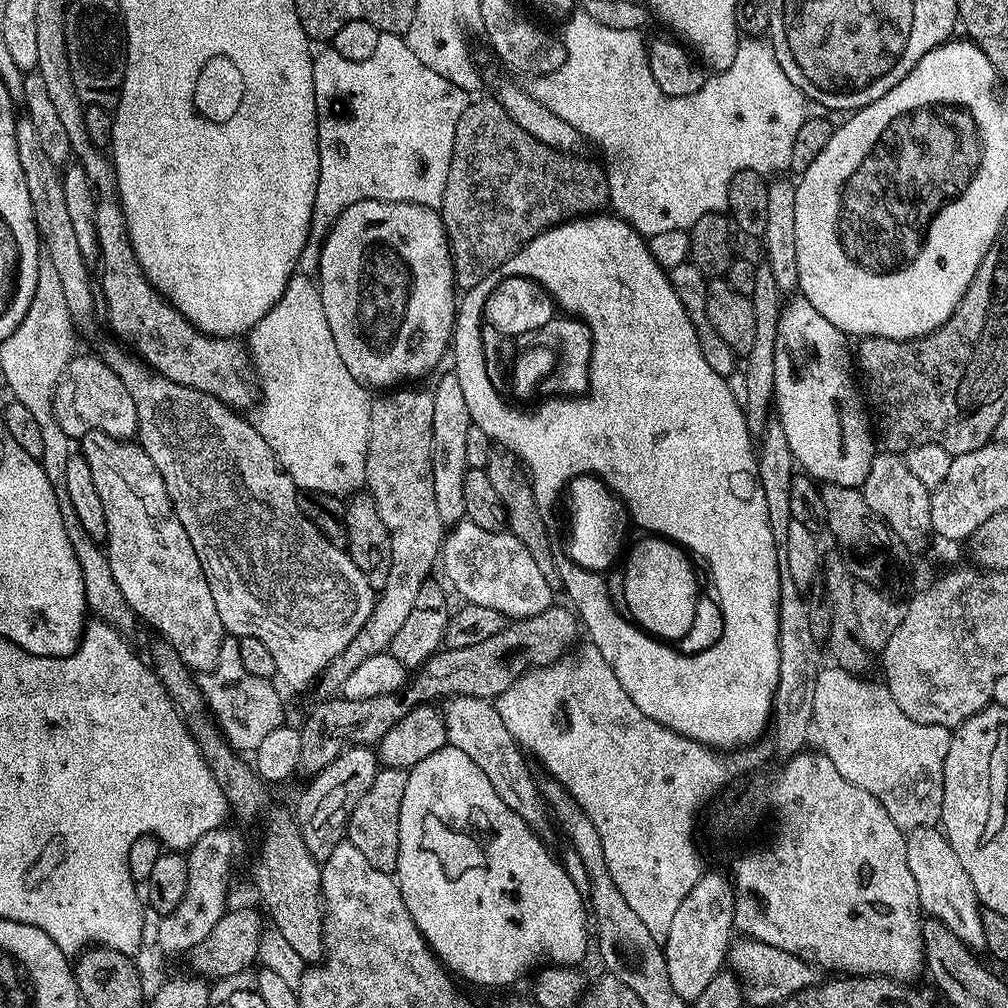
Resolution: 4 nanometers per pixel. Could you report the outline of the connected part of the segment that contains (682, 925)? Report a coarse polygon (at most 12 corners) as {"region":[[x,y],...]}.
{"region":[[708,871],[662,942],[689,1002],[721,971],[734,928],[729,879]]}

